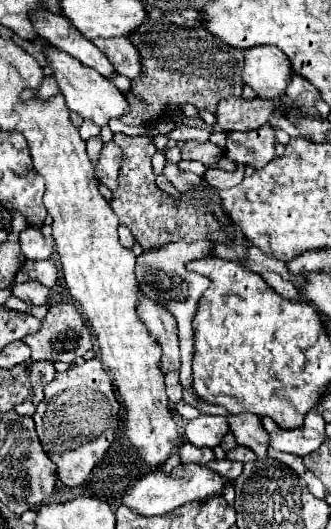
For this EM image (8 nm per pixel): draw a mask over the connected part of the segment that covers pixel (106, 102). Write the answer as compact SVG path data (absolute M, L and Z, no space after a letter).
M50 45L44 49L44 55L48 59L48 65L52 69L52 77L56 79L64 99L66 99L66 107L78 115L82 115L84 119L90 119L94 121L96 125L106 125L112 117L120 117L120 115L126 115L130 111L130 105L126 101L126 97L106 79L102 77L100 73L96 73L94 69L82 65L78 59L58 51L58 49L52 49Z

